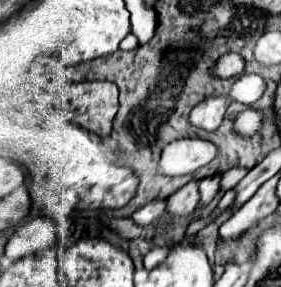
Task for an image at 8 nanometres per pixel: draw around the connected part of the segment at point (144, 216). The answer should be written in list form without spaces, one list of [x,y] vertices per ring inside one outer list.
[[[152,201],[148,205],[144,205],[142,209],[138,209],[134,215],[132,215],[134,221],[138,221],[142,227],[148,227],[152,221],[158,219],[158,203]]]

